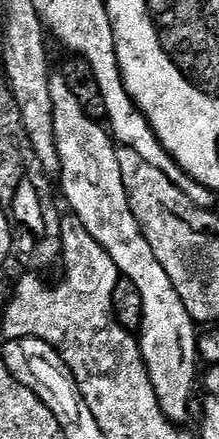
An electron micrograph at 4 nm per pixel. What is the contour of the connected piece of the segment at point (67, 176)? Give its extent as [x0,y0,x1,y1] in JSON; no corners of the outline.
[51,75,197,423]

